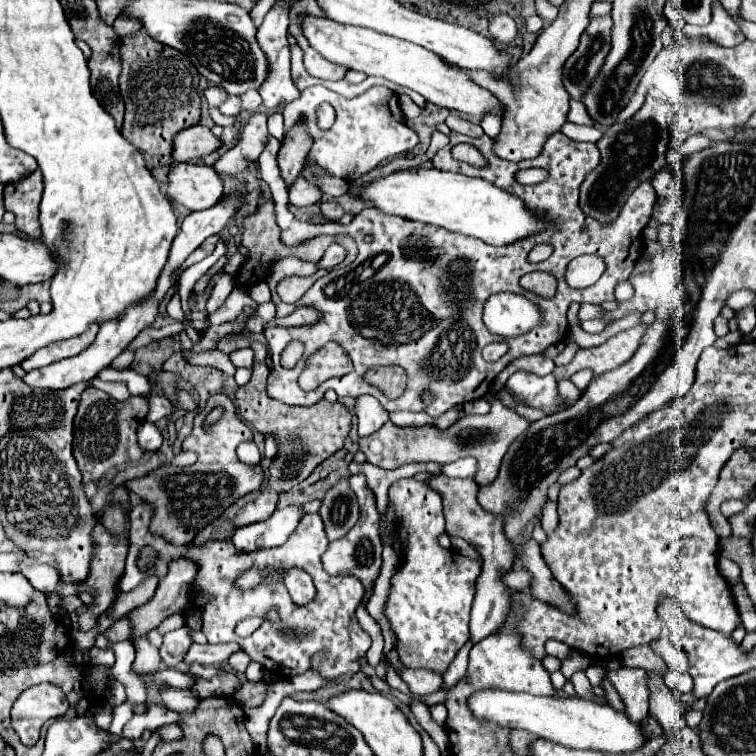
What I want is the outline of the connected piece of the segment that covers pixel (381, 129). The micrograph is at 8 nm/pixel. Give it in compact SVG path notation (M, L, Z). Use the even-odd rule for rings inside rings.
M323 85L309 87L301 97L289 103L283 109L285 129L291 129L297 123L305 123L305 131L313 139L313 147L307 153L307 163L319 165L329 175L345 179L345 175L365 175L383 161L411 151L419 143L417 134L405 123L403 111L397 103L397 95L387 87L371 87L359 97L345 99L335 91L325 89ZM321 103L331 103L337 111L337 119L329 131L321 131L315 123L315 109Z

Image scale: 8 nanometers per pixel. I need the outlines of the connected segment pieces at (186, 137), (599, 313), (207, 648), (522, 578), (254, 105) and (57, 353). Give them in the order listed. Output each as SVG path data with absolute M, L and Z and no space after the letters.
M193 125L183 131L179 131L173 137L173 151L171 159L175 163L187 163L189 159L201 159L209 155L211 151L219 149L221 141L211 133L209 127Z
M583 303L581 304L578 318L579 322L583 322L585 320L593 319L593 318L601 318L604 315L604 309L595 304Z
M193 643L193 647L189 649L189 653L185 655L185 663L191 665L193 661L201 663L201 665L219 665L223 661L229 659L229 655L241 651L241 647L237 643L223 643L223 645L197 645Z
M519 567L519 569L513 569L511 573L505 575L505 583L513 589L513 591L519 591L519 589L529 589L529 581L527 581L527 573Z
M255 89L241 95L241 109L253 113L253 111L259 109L259 105L261 105L261 97L259 97L259 93Z
M93 323L93 327L89 327L89 331L73 337L73 339L63 339L63 341L57 341L57 343L49 343L45 347L41 347L37 353L33 353L31 357L27 357L21 367L25 371L31 371L31 369L39 369L39 367L45 367L45 365L51 365L55 361L61 361L61 359L67 359L67 357L73 357L73 355L79 355L81 351L85 351L97 331L99 331L101 323Z

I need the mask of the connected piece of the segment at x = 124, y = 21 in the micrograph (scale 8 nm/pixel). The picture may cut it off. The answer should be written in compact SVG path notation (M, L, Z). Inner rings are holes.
M119 15L113 23L113 29L123 37L123 35L129 35L133 31L137 31L141 27L141 21L133 19L133 17L125 17L125 15Z

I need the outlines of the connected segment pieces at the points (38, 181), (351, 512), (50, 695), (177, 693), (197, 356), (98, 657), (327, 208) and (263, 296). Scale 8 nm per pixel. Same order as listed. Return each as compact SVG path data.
M37 169L33 175L5 185L5 209L15 215L15 227L33 237L41 237L39 227L39 201L43 195L43 175Z
M339 479L325 493L325 497L321 499L319 515L323 519L329 541L337 541L351 531L351 527L359 519L359 505L347 479Z
M41 683L25 691L11 709L13 729L19 733L21 743L33 747L39 741L45 721L63 717L69 709L65 693L49 683Z
M165 689L161 691L163 703L167 709L177 711L177 713L189 713L193 711L193 707L197 707L197 697L191 691L185 689Z
M218 349L205 353L195 353L191 350L186 354L186 360L194 365L212 366L221 369L229 375L235 373L235 367L231 365L229 356Z
M93 647L89 651L89 657L91 657L91 663L95 665L105 665L105 667L111 667L115 663L115 655L111 649L101 649L101 647Z
M325 201L325 203L321 203L321 213L327 217L327 219L331 219L331 221L337 221L337 219L341 219L343 217L343 207L341 205L337 205L335 201Z
M263 281L263 283L257 283L257 287L253 285L253 287L249 287L247 289L247 295L253 299L253 301L257 301L257 303L267 303L267 301L271 301L271 291L269 291L269 285Z

